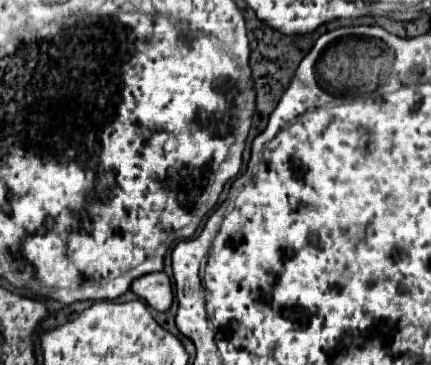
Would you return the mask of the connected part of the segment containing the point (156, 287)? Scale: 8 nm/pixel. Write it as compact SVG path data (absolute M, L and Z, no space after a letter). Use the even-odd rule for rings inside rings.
M159 271L159 273L147 273L131 283L131 291L143 299L149 307L155 311L167 311L173 303L173 291L171 291L171 281L169 277Z

